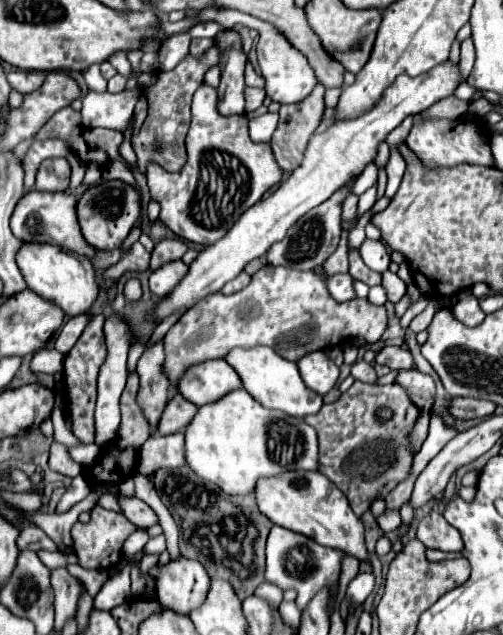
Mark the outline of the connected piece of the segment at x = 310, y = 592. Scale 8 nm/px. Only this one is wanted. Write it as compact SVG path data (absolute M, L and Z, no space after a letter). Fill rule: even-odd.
M272 526L270 536L268 536L268 544L266 544L264 580L282 588L282 590L294 588L298 592L296 606L300 608L300 612L306 610L306 606L310 604L314 594L318 594L322 588L328 588L328 594L330 594L328 614L332 614L334 604L336 604L336 596L338 596L338 580L340 580L340 572L342 572L342 560L346 556L348 554L342 554L340 550L330 550L326 546L318 546L318 542L314 542L312 538L306 538L304 534L290 532L280 526Z

